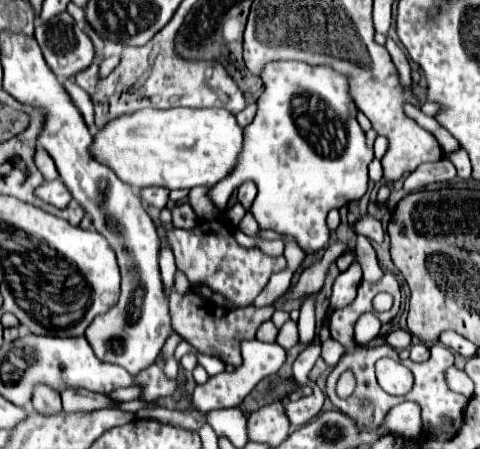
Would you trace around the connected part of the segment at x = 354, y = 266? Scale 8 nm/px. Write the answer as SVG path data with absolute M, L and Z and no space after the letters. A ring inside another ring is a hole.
M351 263L351 267L335 279L333 295L331 295L331 309L341 309L343 305L349 305L357 293L357 287L361 283L361 269L359 263Z

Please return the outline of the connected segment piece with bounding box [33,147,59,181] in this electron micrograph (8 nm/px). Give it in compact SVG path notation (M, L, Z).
M35 147L35 155L33 155L33 159L35 159L35 165L37 165L37 169L43 173L45 179L53 181L53 179L59 177L59 173L57 173L57 169L55 169L55 163L53 163L53 159L49 157L49 153L47 153L45 149Z

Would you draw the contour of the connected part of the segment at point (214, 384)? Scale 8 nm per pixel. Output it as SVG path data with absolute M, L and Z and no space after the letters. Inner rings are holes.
M257 339L253 341L243 341L241 343L241 353L243 353L243 363L231 371L231 373L219 373L215 377L209 377L207 383L197 385L193 391L193 403L197 409L191 409L187 413L179 413L177 421L181 429L189 429L189 431L199 431L199 427L205 423L203 413L213 411L213 409L225 409L225 407L239 407L241 401L251 393L251 389L265 377L277 373L281 369L281 365L287 359L285 349L279 343L259 343Z

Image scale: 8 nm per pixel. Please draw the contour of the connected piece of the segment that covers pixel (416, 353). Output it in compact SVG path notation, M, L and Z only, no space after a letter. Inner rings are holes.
M417 343L417 345L411 345L411 355L409 355L409 359L411 361L415 361L415 363L423 363L423 361L427 361L429 359L429 347L427 345L423 345L423 343Z

